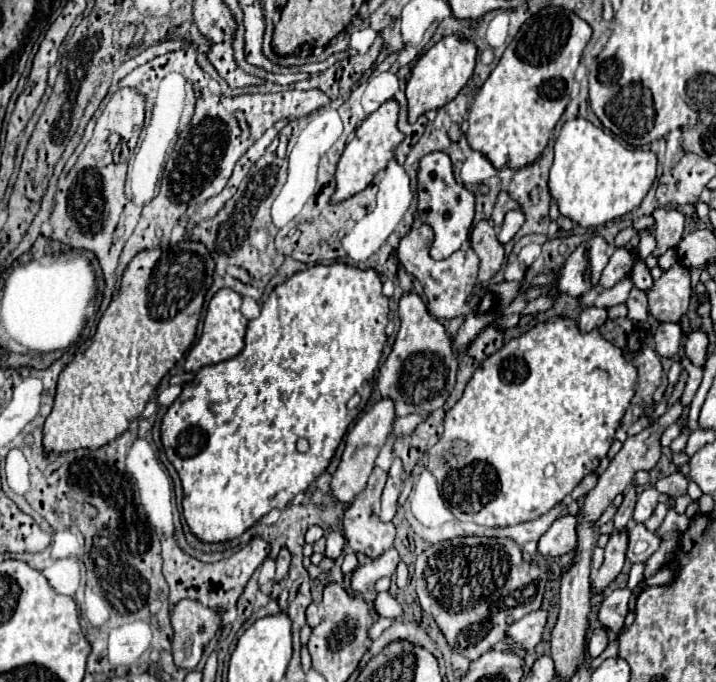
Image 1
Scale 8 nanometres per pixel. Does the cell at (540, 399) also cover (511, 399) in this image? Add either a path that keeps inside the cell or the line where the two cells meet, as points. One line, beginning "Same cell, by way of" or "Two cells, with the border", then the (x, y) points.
Same cell, by way of (524, 398)

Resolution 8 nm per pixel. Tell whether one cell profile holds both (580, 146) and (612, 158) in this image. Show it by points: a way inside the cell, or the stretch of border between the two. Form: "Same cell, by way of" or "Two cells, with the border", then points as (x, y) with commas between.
Same cell, by way of (597, 150)

